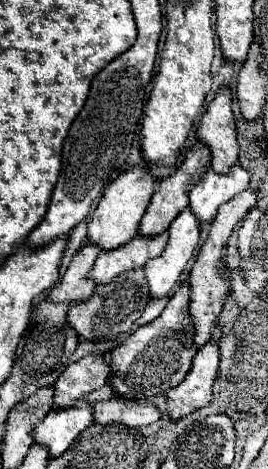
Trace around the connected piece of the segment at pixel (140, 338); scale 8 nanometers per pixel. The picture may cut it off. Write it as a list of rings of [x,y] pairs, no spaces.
[[[184,282],[168,300],[164,312],[156,320],[148,322],[146,326],[140,326],[118,348],[110,352],[108,364],[114,366],[110,372],[110,386],[116,396],[126,400],[144,400],[158,394],[166,394],[170,388],[178,386],[184,380],[198,350],[190,338],[188,294],[190,286],[188,282]]]

